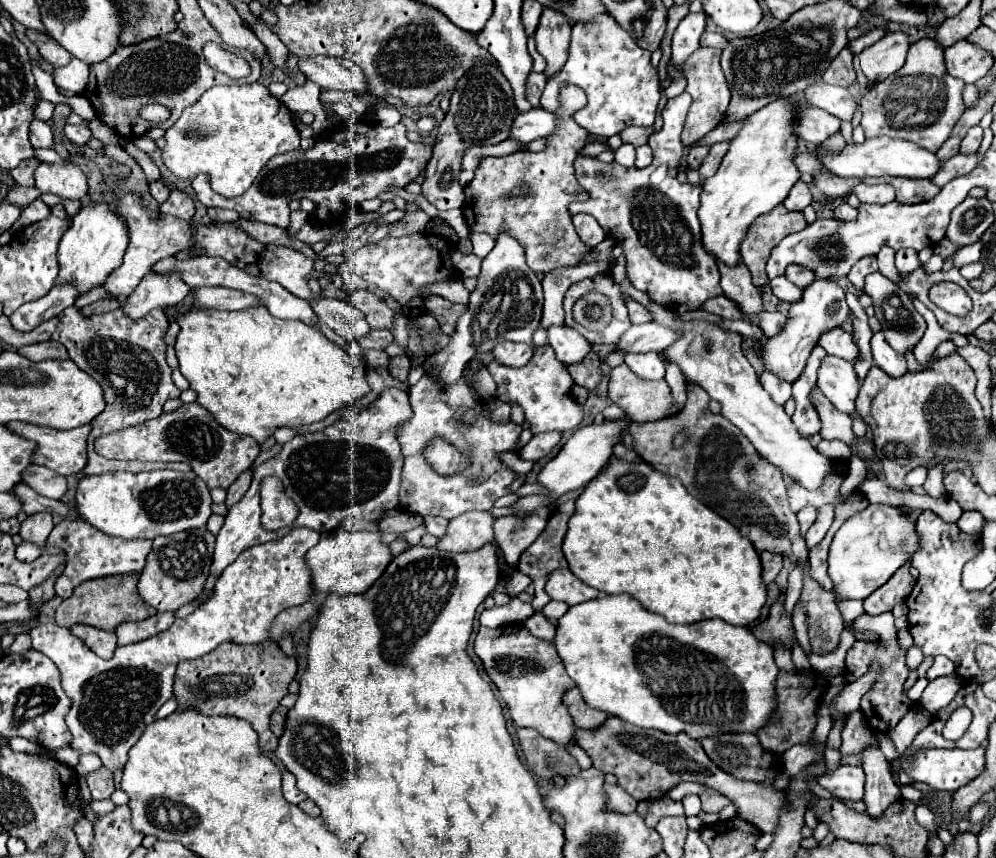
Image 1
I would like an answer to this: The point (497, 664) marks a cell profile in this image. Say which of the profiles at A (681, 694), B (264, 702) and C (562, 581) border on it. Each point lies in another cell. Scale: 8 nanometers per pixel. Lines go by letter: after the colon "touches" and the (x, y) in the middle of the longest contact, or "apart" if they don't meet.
A: touches (563, 664)
B: apart
C: apart

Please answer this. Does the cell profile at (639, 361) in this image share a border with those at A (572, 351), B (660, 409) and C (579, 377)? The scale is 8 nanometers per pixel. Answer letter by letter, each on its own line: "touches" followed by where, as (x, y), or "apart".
A: apart
B: touches (639, 376)
C: apart

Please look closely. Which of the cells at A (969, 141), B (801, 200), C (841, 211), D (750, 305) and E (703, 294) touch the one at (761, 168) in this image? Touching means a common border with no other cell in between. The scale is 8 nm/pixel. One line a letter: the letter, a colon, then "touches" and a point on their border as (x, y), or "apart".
A: apart
B: touches (789, 190)
C: apart
D: touches (727, 265)
E: touches (700, 227)

